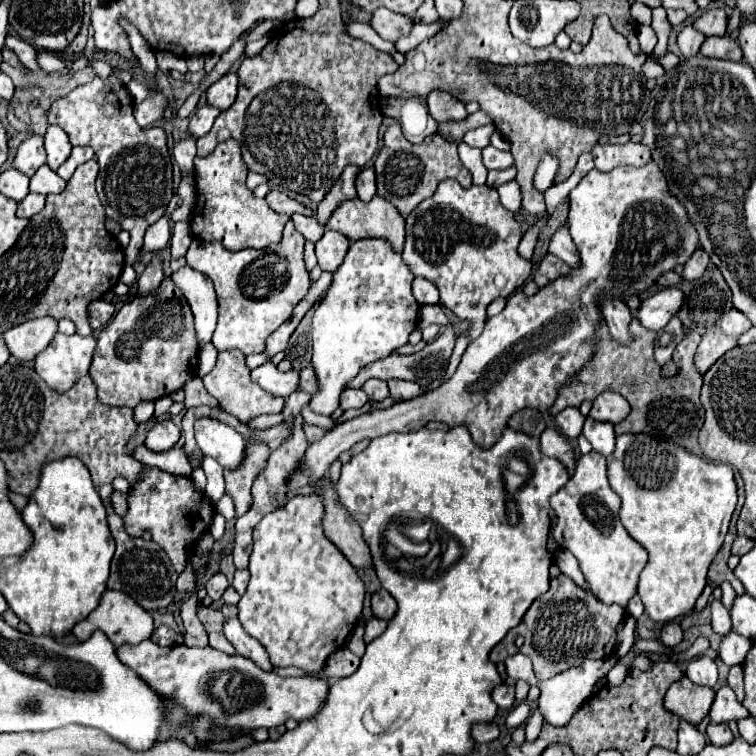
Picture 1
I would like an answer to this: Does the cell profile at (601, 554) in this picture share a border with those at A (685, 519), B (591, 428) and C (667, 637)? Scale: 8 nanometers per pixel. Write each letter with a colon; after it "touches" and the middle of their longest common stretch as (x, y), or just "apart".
A: touches (623, 525)
B: touches (599, 453)
C: apart

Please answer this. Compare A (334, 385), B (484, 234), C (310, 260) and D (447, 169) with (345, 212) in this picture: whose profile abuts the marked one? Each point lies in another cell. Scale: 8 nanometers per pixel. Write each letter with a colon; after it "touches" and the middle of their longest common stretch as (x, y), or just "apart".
A: touches (379, 237)
B: touches (405, 235)
C: apart
D: touches (392, 205)

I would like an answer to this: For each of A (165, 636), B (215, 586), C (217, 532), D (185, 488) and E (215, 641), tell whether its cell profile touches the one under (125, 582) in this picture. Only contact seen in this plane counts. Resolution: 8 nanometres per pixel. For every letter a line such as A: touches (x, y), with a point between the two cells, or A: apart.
A: apart
B: apart
C: apart
D: touches (166, 554)
E: apart

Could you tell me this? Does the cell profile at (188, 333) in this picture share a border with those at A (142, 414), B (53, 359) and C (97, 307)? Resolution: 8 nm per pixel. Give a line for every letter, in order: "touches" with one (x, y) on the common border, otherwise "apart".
A: touches (141, 401)
B: touches (92, 356)
C: touches (109, 321)

